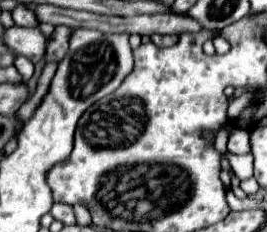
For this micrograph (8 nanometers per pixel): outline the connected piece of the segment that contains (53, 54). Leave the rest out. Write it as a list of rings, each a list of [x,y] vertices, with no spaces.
[[[62,27],[62,29],[54,29],[54,33],[48,37],[48,47],[46,47],[46,63],[60,63],[62,57],[66,55],[66,47],[68,47],[68,35],[70,29]]]

